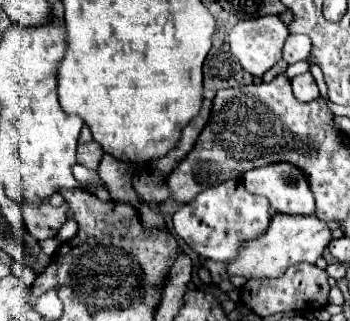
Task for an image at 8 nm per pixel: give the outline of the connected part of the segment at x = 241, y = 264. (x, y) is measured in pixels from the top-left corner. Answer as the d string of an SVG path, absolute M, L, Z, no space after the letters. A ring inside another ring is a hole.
M274 214L272 222L264 236L252 240L242 248L242 256L238 256L230 266L230 274L242 274L246 278L278 278L286 272L288 266L298 262L314 264L324 248L332 240L332 230L324 220L318 220L316 214L296 216L296 214Z

